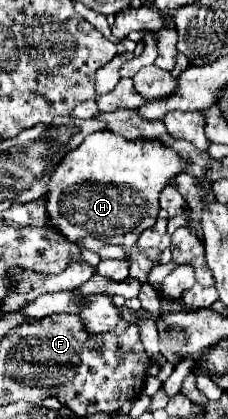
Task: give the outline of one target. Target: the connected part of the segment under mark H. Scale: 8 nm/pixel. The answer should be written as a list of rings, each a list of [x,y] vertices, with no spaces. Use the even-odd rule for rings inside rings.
[[[96,131],[56,165],[48,181],[50,225],[70,241],[90,235],[110,245],[132,247],[144,229],[154,227],[160,211],[158,195],[170,179],[184,171],[186,163],[158,139],[128,141],[112,131]]]

